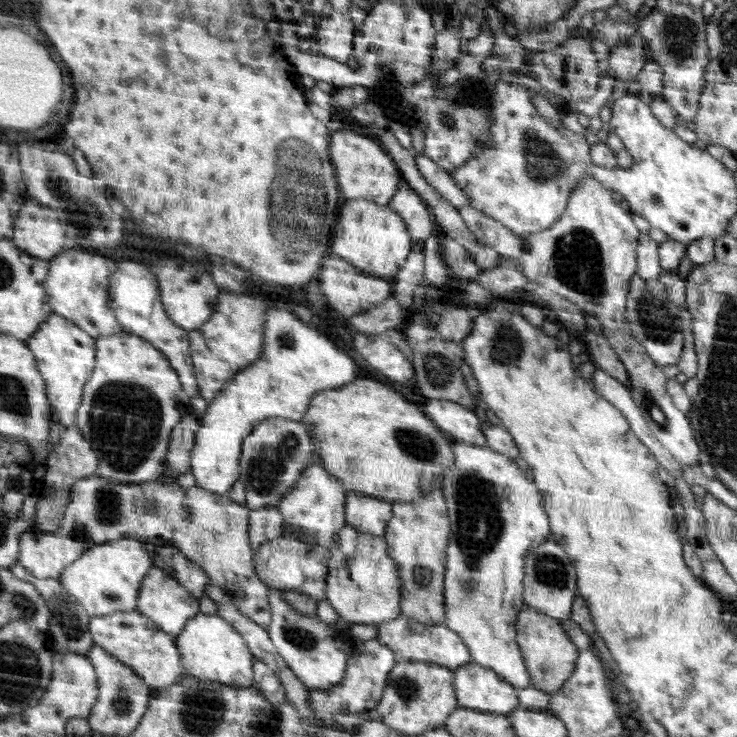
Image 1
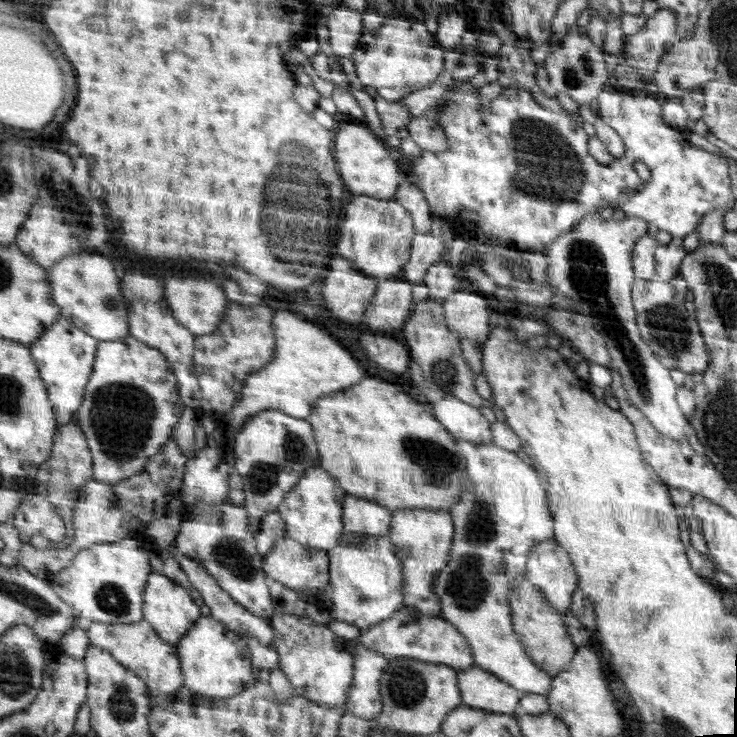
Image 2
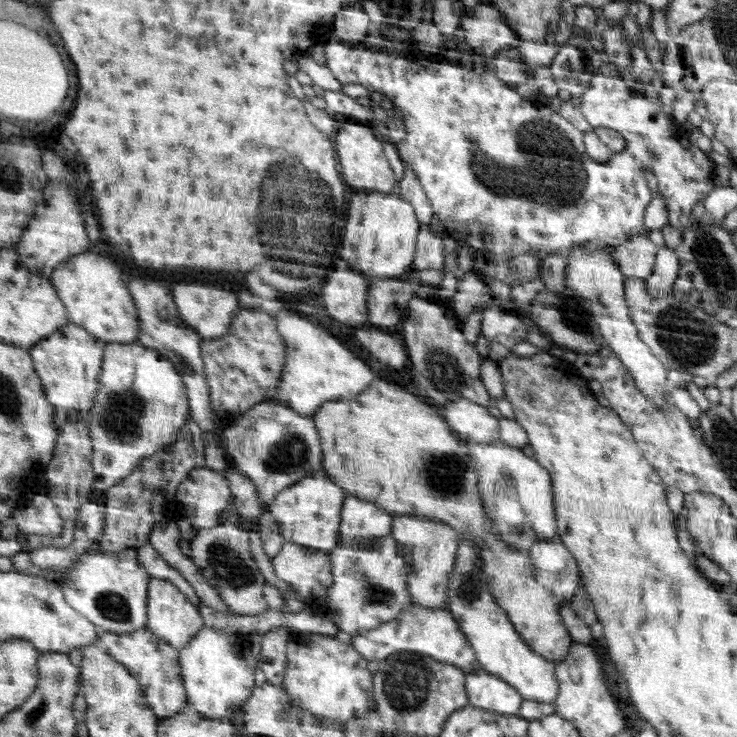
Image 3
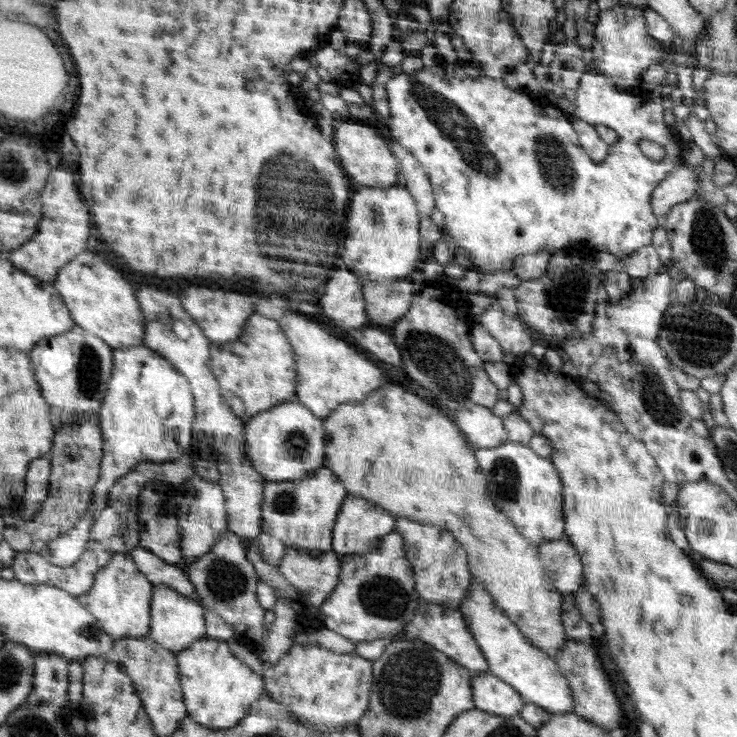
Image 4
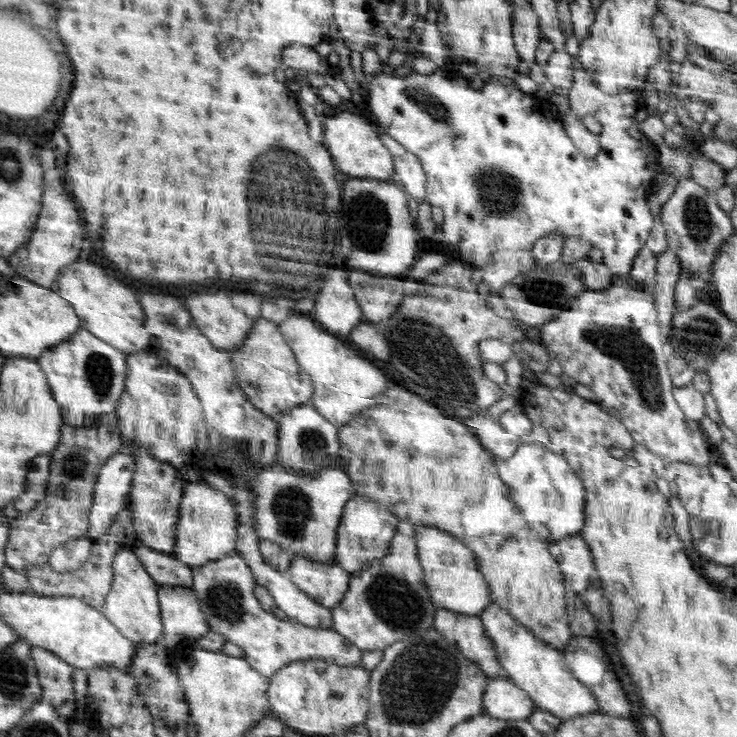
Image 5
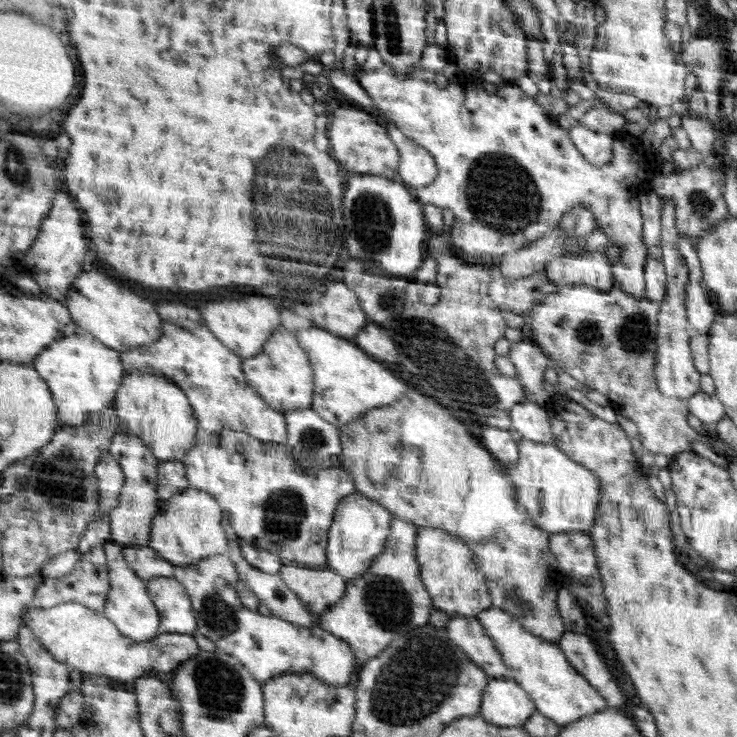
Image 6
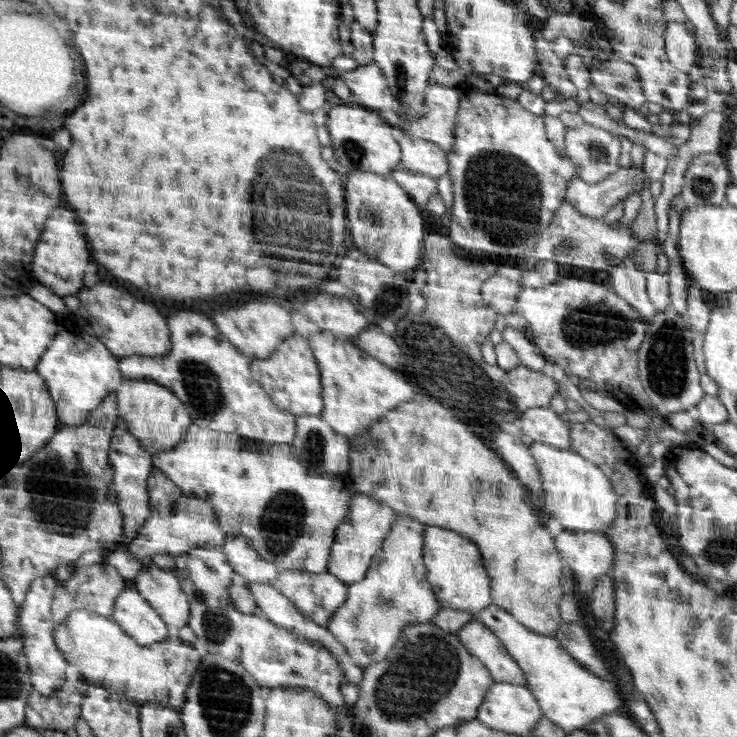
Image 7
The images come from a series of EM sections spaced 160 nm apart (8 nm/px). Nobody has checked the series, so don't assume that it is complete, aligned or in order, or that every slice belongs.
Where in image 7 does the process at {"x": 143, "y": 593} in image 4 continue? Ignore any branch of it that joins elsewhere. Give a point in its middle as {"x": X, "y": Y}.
{"x": 133, "y": 613}

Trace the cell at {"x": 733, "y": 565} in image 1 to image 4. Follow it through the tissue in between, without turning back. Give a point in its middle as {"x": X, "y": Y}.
{"x": 715, "y": 529}

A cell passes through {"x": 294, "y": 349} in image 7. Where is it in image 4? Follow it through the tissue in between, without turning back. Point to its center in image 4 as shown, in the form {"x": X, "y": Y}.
{"x": 258, "y": 372}

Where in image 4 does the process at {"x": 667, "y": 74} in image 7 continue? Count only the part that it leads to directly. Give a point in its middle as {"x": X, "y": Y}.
{"x": 623, "y": 50}

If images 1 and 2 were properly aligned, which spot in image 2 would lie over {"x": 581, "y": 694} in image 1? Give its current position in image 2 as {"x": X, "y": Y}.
{"x": 581, "y": 694}

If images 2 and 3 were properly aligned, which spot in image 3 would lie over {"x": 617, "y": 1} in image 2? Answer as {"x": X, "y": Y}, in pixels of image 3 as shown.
{"x": 617, "y": 1}

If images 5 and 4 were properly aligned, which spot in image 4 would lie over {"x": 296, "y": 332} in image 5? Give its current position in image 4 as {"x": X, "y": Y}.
{"x": 303, "y": 334}

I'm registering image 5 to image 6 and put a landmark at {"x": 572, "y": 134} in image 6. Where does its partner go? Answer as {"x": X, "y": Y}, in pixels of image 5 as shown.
{"x": 565, "y": 132}

